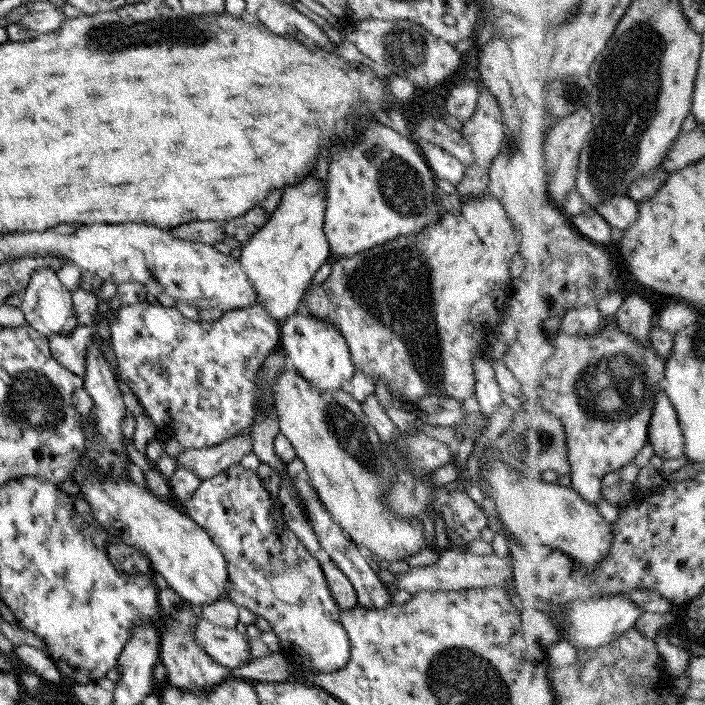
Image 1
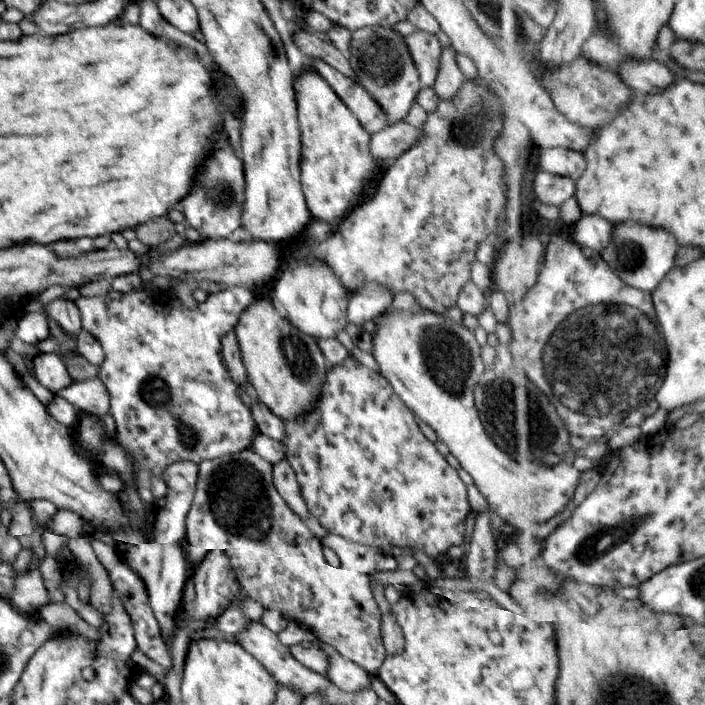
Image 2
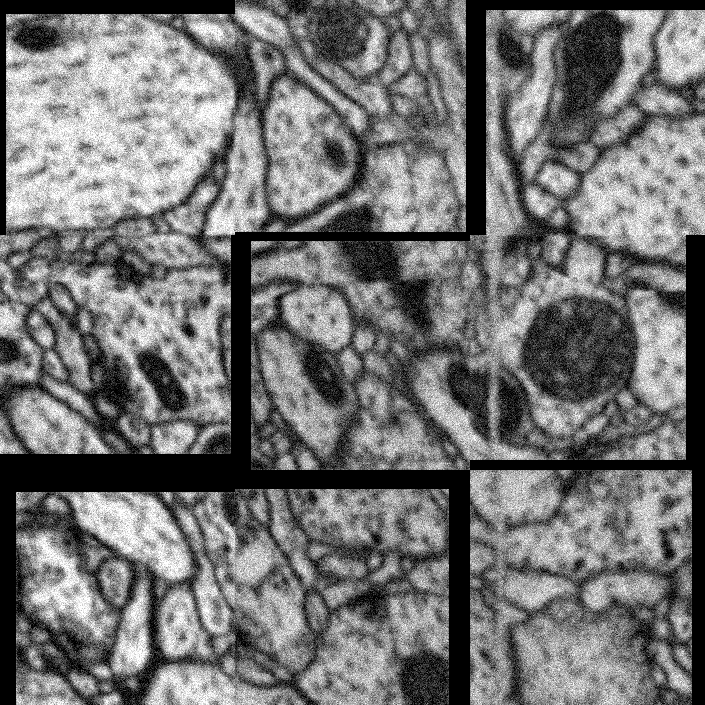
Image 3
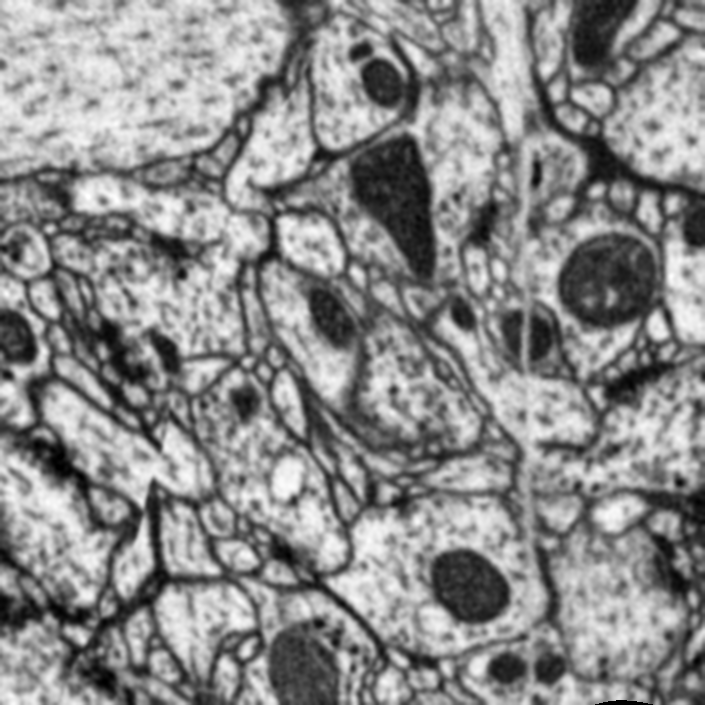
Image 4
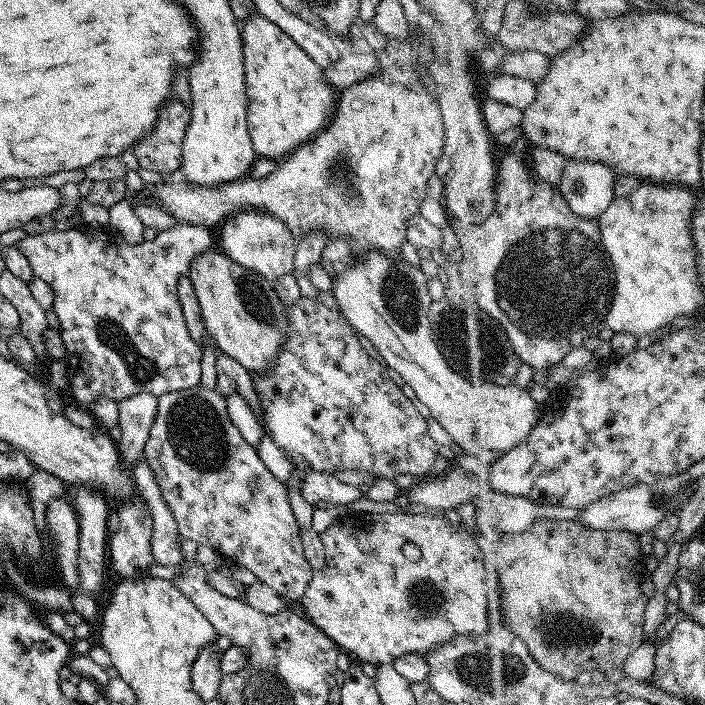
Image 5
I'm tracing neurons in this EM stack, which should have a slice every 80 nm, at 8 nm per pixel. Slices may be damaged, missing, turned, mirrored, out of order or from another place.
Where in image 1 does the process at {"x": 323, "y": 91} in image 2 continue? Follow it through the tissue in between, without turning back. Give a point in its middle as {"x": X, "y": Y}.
{"x": 380, "y": 187}

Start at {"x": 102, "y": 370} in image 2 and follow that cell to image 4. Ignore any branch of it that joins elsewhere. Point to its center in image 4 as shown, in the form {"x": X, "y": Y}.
{"x": 164, "y": 313}

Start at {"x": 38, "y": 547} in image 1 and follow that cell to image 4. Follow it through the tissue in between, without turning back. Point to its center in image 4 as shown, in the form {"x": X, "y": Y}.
{"x": 36, "y": 512}

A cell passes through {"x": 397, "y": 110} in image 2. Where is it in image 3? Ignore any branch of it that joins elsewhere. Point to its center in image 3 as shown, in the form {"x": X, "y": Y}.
{"x": 347, "y": 34}

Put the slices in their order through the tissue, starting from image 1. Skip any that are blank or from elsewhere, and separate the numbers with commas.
1, 4, 3, 5, 2

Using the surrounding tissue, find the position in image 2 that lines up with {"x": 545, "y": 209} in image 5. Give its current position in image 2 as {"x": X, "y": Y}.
{"x": 597, "y": 285}

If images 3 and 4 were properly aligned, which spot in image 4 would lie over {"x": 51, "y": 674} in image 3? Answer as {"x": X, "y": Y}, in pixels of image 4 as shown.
{"x": 37, "y": 611}

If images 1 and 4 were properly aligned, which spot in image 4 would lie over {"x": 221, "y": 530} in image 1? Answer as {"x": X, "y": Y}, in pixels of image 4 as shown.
{"x": 217, "y": 436}

